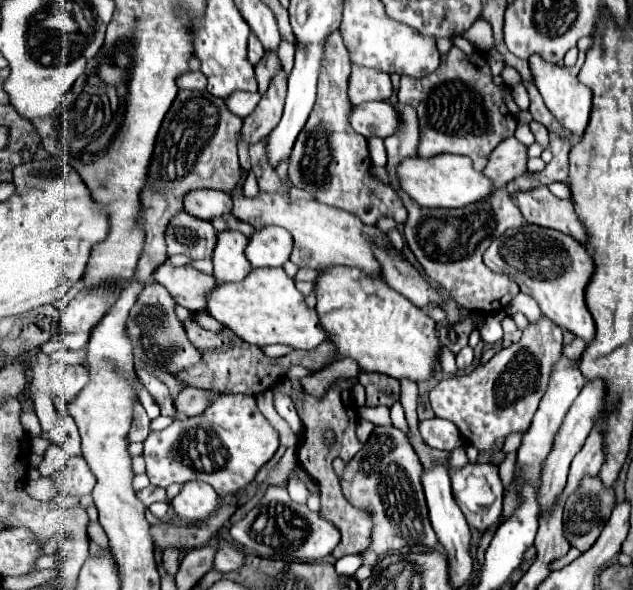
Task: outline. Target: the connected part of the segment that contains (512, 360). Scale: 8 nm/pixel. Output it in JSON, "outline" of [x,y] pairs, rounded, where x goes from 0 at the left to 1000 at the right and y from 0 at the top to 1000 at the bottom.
{"outline":[[[856,537],[850,547],[834,551],[828,558],[828,568],[818,581],[812,581],[803,592],[793,592],[768,619],[752,622],[742,636],[698,642],[679,663],[682,693],[686,693],[689,707],[708,710],[724,724],[724,731],[727,731],[730,744],[736,747],[736,754],[752,758],[758,768],[761,764],[784,764],[784,761],[790,761],[790,754],[796,751],[796,744],[803,737],[834,731],[834,724],[840,717],[840,707],[847,700],[847,690],[850,690],[853,676],[859,673],[859,666],[866,659],[869,629],[872,629],[875,615],[885,608],[885,602],[888,602],[888,558],[878,547],[872,547],[869,541]]]}

